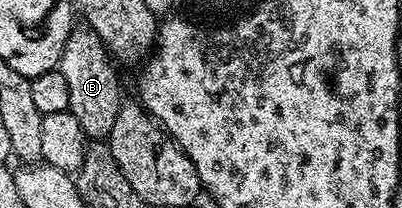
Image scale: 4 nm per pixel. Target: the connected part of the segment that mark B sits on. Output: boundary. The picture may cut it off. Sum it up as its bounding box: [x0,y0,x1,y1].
[56,25,124,141]

